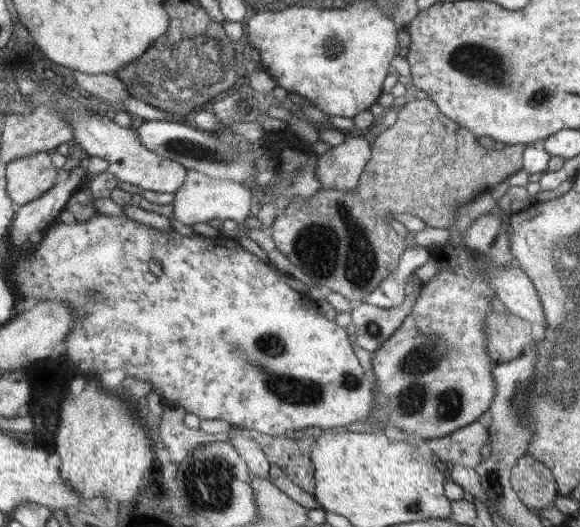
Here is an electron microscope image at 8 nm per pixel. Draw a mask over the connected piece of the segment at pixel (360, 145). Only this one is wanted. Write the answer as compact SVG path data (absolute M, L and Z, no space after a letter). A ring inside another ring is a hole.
M345 133L344 141L315 157L314 175L322 190L353 190L372 147L359 133Z

